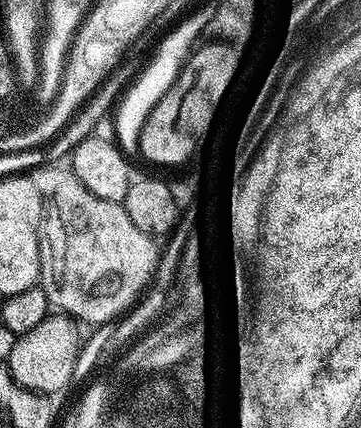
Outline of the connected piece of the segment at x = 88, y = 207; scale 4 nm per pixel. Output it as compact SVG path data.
M39 167L30 174L33 187L43 198L43 217L39 220L39 285L47 296L48 306L76 322L89 326L114 322L123 317L139 301L155 273L160 246L155 246L152 234L133 227L118 201L106 201L93 195L70 168Z

